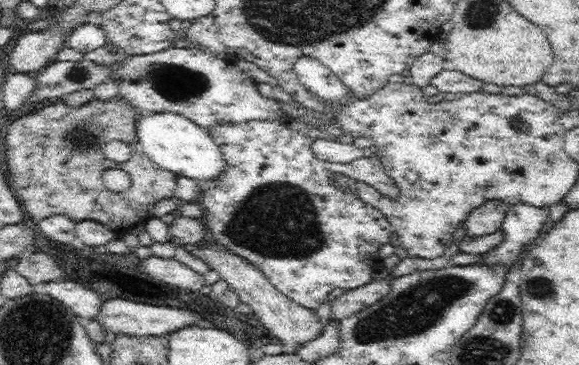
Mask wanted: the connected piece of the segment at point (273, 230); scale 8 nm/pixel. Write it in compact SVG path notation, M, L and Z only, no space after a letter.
M252 120L243 124L223 123L209 128L210 135L219 145L226 163L221 176L202 184L207 187L207 191L201 192L198 203L201 205L201 209L204 210L205 214L207 214L207 219L205 220L207 229L212 232L213 236L215 236L215 240L217 240L219 244L223 244L230 252L234 252L246 258L250 263L256 264L259 270L268 278L268 281L285 296L288 296L291 300L305 308L317 310L317 308L327 300L327 296L329 296L331 291L335 290L335 288L353 290L354 288L369 284L369 282L373 280L375 271L383 266L383 259L379 257L379 250L381 250L383 244L389 243L389 236L394 232L393 225L378 209L363 202L355 193L343 191L341 187L333 183L333 176L348 176L349 179L355 179L359 183L368 184L373 188L374 193L379 193L391 199L396 199L398 186L396 186L395 181L390 176L387 176L380 156L363 157L345 164L321 160L315 157L313 151L311 151L313 139L297 130L292 130L287 127L286 123L287 121Z

